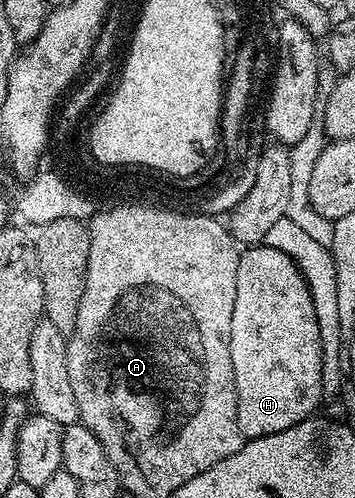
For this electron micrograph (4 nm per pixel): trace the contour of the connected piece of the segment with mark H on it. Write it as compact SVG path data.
M252 244L240 255L238 280L234 296L234 316L230 324L230 352L236 381L238 428L245 439L270 436L282 432L302 420L313 417L326 390L326 376L322 372L322 344L318 340L318 320L310 300L310 288L302 272L278 248Z

